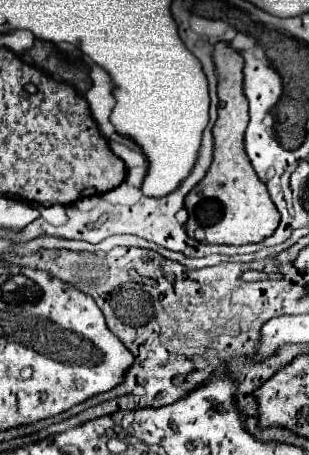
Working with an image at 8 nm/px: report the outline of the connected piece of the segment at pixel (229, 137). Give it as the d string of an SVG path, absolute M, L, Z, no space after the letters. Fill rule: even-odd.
M219 42L213 46L213 62L217 70L217 92L219 92L219 118L213 126L213 162L205 174L205 178L187 194L185 198L185 208L189 212L189 222L185 224L189 236L193 236L195 228L201 226L203 230L217 226L223 222L225 216L225 204L231 210L237 210L237 204L241 204L241 242L221 242L219 236L205 236L203 242L207 244L251 244L251 242L261 242L267 236L275 232L279 226L279 214L277 208L273 206L269 192L265 190L265 184L257 178L253 172L253 166L249 166L249 158L243 150L243 134L249 122L247 116L247 98L243 94L243 62L241 54L231 50L227 44Z

